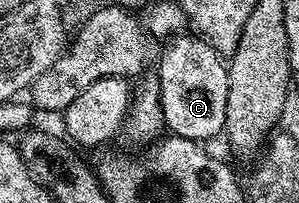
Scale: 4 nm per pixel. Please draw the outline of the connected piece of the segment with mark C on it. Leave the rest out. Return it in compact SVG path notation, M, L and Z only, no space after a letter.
M182 33L173 36L169 47L160 52L161 68L155 71L161 80L161 104L166 128L184 139L206 141L222 134L227 113L226 60L200 34Z

